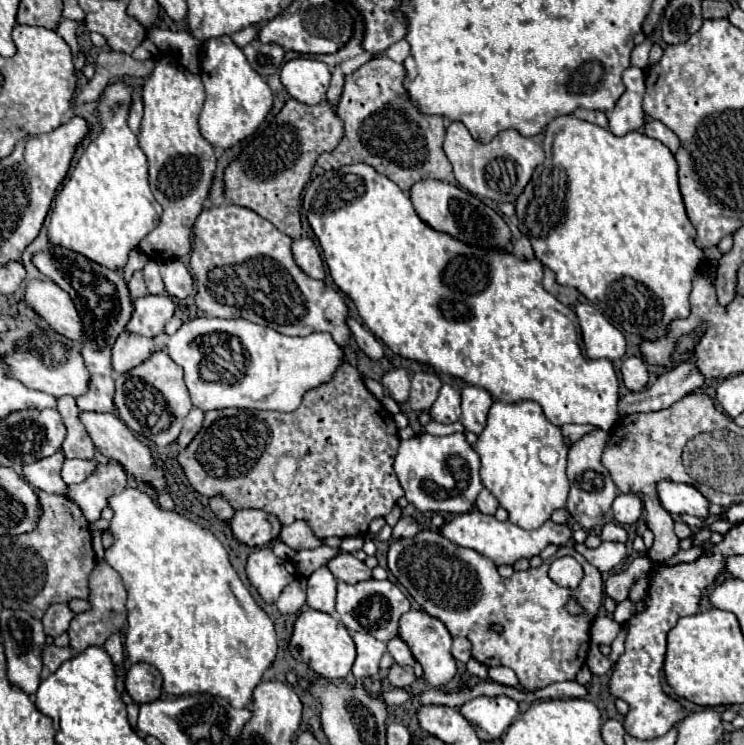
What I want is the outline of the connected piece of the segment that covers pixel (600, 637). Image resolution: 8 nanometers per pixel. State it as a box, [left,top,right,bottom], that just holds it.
[591,616,621,644]

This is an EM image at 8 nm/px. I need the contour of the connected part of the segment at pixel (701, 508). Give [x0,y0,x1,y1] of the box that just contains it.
[657,480,709,518]

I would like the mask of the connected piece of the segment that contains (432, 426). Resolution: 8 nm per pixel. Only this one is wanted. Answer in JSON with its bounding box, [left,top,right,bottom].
[423,420,465,436]

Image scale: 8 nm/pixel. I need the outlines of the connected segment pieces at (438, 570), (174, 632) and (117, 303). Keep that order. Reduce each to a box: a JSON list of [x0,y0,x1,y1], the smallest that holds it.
[[387,530,603,690],[105,488,277,708],[33,246,133,412]]

